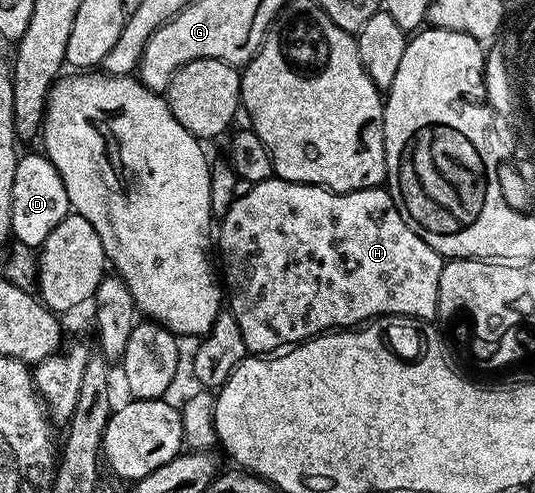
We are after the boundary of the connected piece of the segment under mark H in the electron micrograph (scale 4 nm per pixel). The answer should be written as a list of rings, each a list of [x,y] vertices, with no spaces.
[[[278,177],[266,179],[264,183],[256,183],[248,186],[246,190],[247,192],[244,195],[243,192],[236,194],[235,200],[229,205],[227,212],[221,216],[220,223],[223,224],[220,227],[218,224],[217,227],[217,247],[219,243],[220,249],[223,250],[223,271],[221,267],[221,279],[225,284],[226,294],[229,296],[229,310],[233,317],[237,317],[237,325],[241,328],[241,337],[245,337],[245,345],[252,356],[267,357],[272,353],[278,352],[280,349],[287,349],[292,345],[304,343],[306,339],[311,339],[314,335],[322,335],[336,329],[355,329],[381,315],[394,315],[396,317],[421,319],[424,321],[434,320],[439,315],[439,282],[441,281],[441,269],[445,262],[444,256],[438,255],[432,247],[425,245],[425,241],[421,237],[417,237],[417,233],[413,233],[413,229],[409,229],[409,225],[405,225],[405,217],[401,217],[401,213],[397,209],[397,205],[393,201],[390,191],[386,189],[372,189],[370,191],[345,191],[340,193],[338,191],[328,191],[325,187],[314,187],[308,183],[290,183]]]

